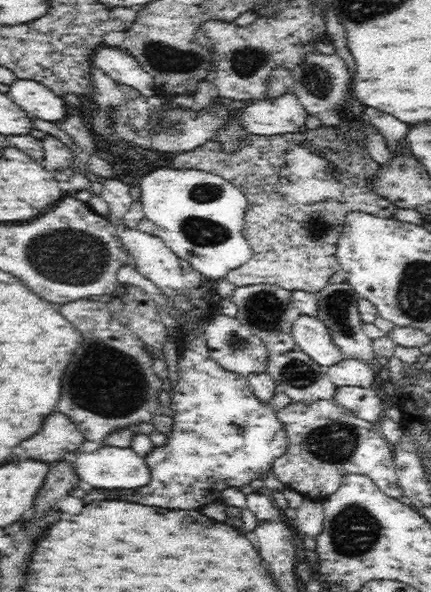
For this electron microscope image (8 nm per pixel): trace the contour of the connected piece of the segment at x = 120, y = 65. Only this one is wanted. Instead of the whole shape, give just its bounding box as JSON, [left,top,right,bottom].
[93,46,159,98]

